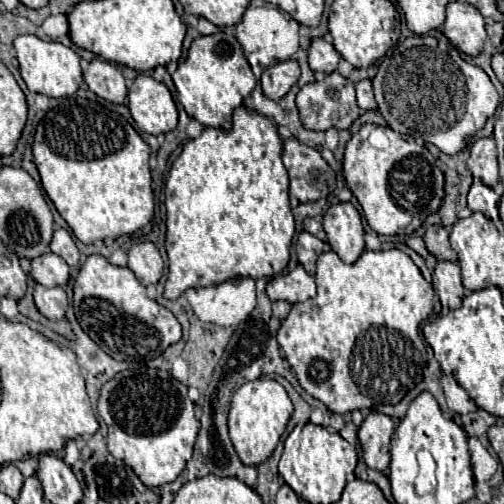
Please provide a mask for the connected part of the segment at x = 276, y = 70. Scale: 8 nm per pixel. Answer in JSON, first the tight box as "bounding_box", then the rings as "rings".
{"bounding_box":[261,59,299,99],"rings":[[[289,59],[283,63],[275,63],[273,67],[267,67],[261,75],[261,87],[263,93],[269,99],[281,99],[299,79],[299,65],[297,61]]]}

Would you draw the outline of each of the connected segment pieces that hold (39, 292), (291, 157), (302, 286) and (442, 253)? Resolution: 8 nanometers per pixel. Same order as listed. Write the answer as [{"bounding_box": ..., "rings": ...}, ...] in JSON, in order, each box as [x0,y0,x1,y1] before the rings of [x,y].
[{"bounding_box":[35,285,69,319],"rings":[[[37,285],[35,287],[35,305],[37,309],[47,317],[47,319],[63,319],[65,317],[65,311],[69,307],[69,301],[67,301],[67,293],[63,287],[43,287],[43,285]]]},{"bounding_box":[283,139,335,203],"rings":[[[297,139],[285,141],[283,163],[291,179],[289,193],[301,203],[327,197],[335,189],[335,171],[317,149],[307,147]]]},{"bounding_box":[267,265,315,303],"rings":[[[297,265],[293,271],[275,275],[267,281],[267,297],[271,301],[289,301],[289,303],[301,303],[315,295],[315,279]]]},{"bounding_box":[423,225,457,263],"rings":[[[431,225],[427,233],[423,235],[423,239],[425,239],[429,253],[433,253],[437,261],[453,261],[453,263],[457,261],[457,253],[451,249],[449,233],[445,231],[443,225]]]}]

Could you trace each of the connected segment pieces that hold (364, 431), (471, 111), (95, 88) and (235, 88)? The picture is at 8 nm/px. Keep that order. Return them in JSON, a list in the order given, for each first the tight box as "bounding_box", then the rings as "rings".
[{"bounding_box":[359,411,395,473],"rings":[[[371,411],[359,427],[363,459],[371,469],[387,473],[389,469],[389,439],[395,431],[395,421],[383,413]]]},{"bounding_box":[355,35,499,155],"rings":[[[431,35],[409,37],[399,43],[383,57],[373,77],[373,87],[369,79],[363,79],[355,83],[355,91],[361,109],[377,109],[379,105],[381,115],[393,131],[411,135],[413,139],[421,137],[447,155],[463,151],[485,121],[495,115],[499,105],[497,89],[487,73],[467,63],[453,45],[441,49],[439,39]]]},{"bounding_box":[83,57,127,103],"rings":[[[97,57],[83,71],[83,77],[85,77],[85,83],[89,85],[89,89],[97,97],[111,101],[111,103],[123,103],[125,101],[127,85],[125,85],[121,71],[113,63]]]},{"bounding_box":[173,31,255,131],"rings":[[[219,31],[215,35],[197,37],[191,43],[187,59],[179,63],[177,71],[173,73],[173,83],[189,117],[197,119],[205,127],[229,131],[233,111],[253,91],[255,77],[235,35]]]}]

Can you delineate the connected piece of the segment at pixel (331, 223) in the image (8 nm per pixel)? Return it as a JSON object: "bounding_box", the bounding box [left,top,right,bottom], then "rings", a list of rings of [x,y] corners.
{"bounding_box":[323,203,365,263],"rings":[[[351,203],[331,205],[323,217],[323,227],[331,249],[345,263],[355,263],[365,249],[359,211]]]}

